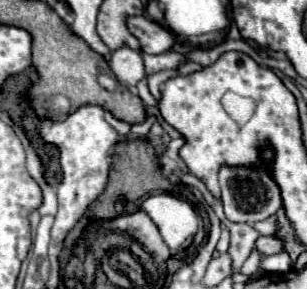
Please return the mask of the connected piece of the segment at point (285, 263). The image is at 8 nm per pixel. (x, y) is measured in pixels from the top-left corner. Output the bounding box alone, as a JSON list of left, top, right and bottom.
[261,251,291,273]

